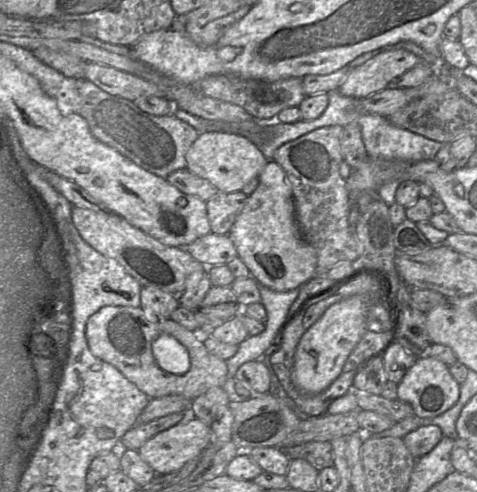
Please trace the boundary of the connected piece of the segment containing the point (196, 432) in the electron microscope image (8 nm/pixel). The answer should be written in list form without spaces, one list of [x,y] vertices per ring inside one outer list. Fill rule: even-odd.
[[[194,417],[156,434],[137,451],[157,475],[166,475],[199,458],[210,443],[210,429]]]

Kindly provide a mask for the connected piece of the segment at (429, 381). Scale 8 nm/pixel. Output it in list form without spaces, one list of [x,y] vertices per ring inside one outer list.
[[[416,356],[417,361],[398,383],[398,400],[408,403],[414,415],[434,418],[453,407],[460,396],[460,384],[453,378],[449,366],[430,356]]]

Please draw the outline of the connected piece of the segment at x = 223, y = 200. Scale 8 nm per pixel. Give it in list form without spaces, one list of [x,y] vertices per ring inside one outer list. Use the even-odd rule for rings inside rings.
[[[219,191],[206,201],[211,232],[228,235],[247,198],[248,196],[241,191],[232,193]]]

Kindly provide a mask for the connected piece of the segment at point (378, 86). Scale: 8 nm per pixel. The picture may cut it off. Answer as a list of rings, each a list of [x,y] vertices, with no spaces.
[[[404,49],[379,53],[352,68],[339,85],[338,91],[355,99],[368,97],[386,89],[419,62],[422,62],[419,57]]]

